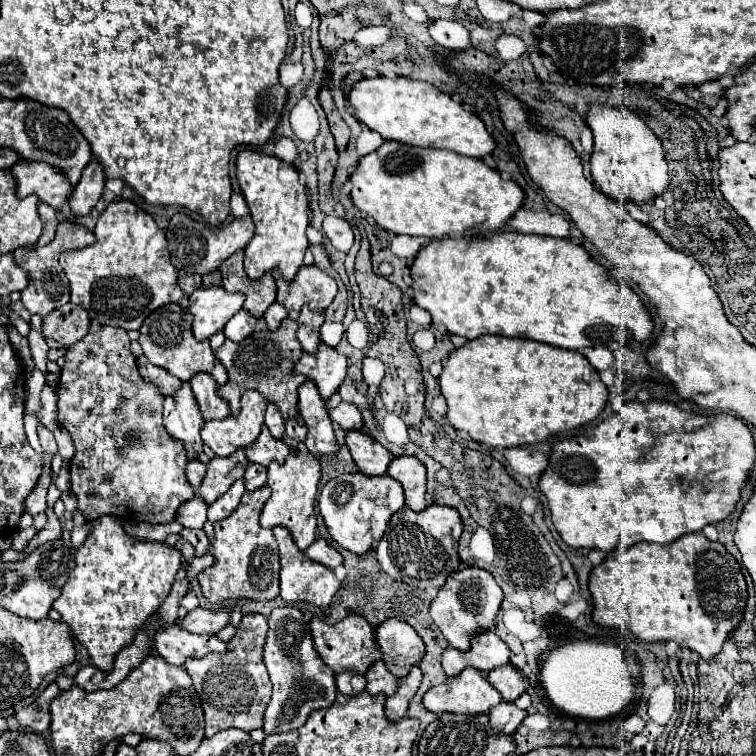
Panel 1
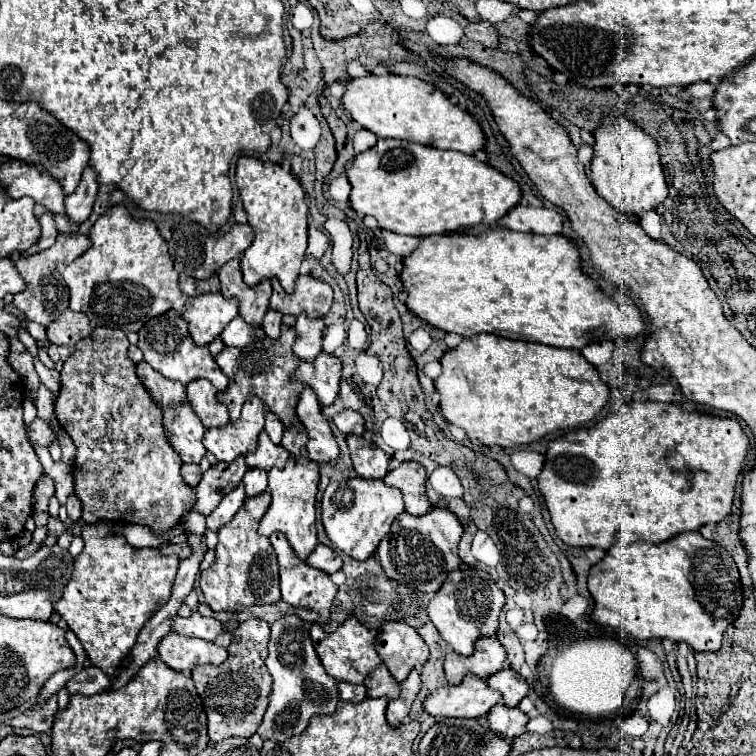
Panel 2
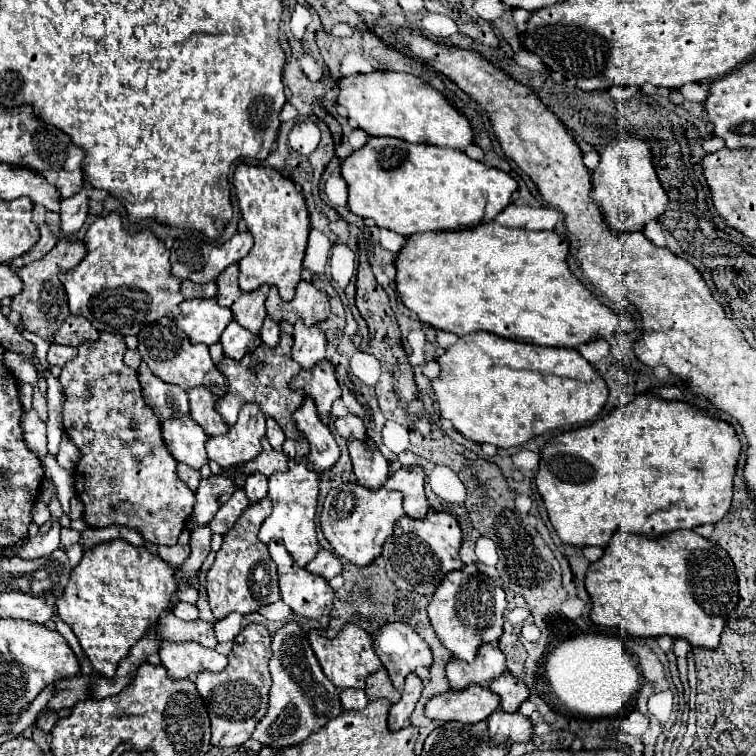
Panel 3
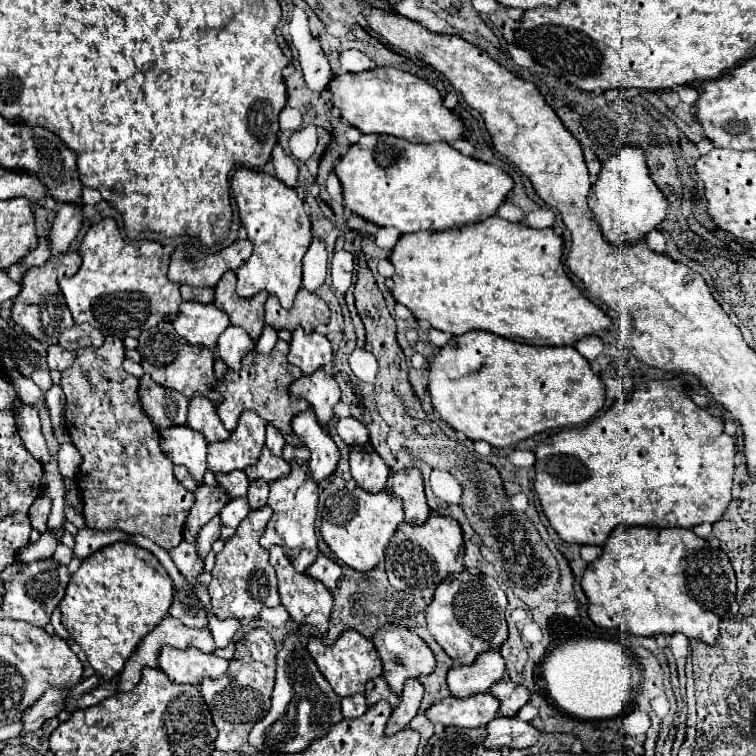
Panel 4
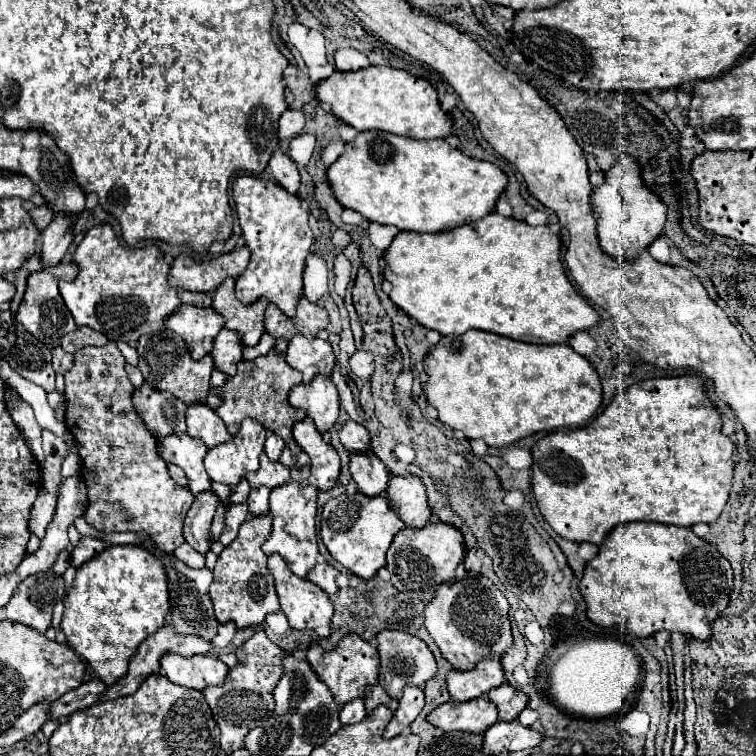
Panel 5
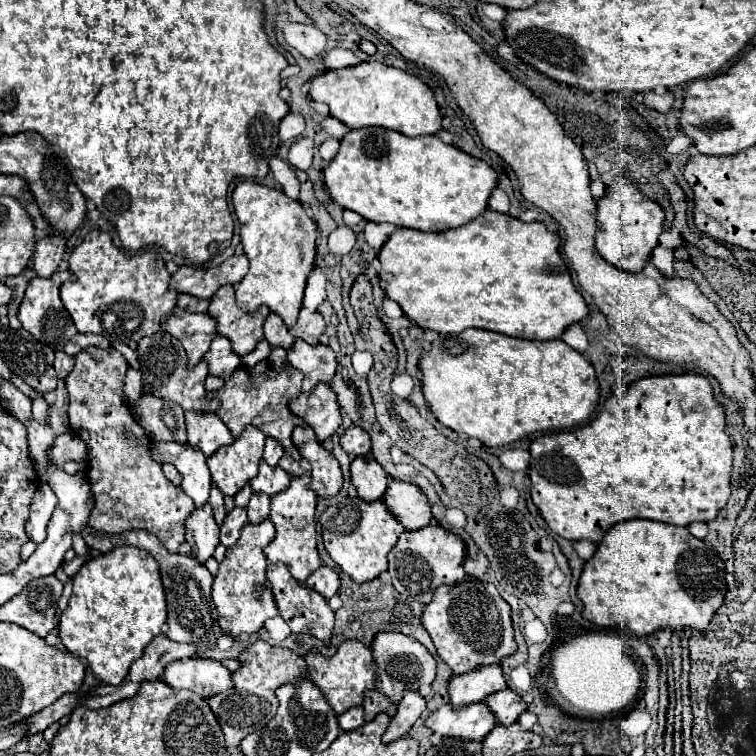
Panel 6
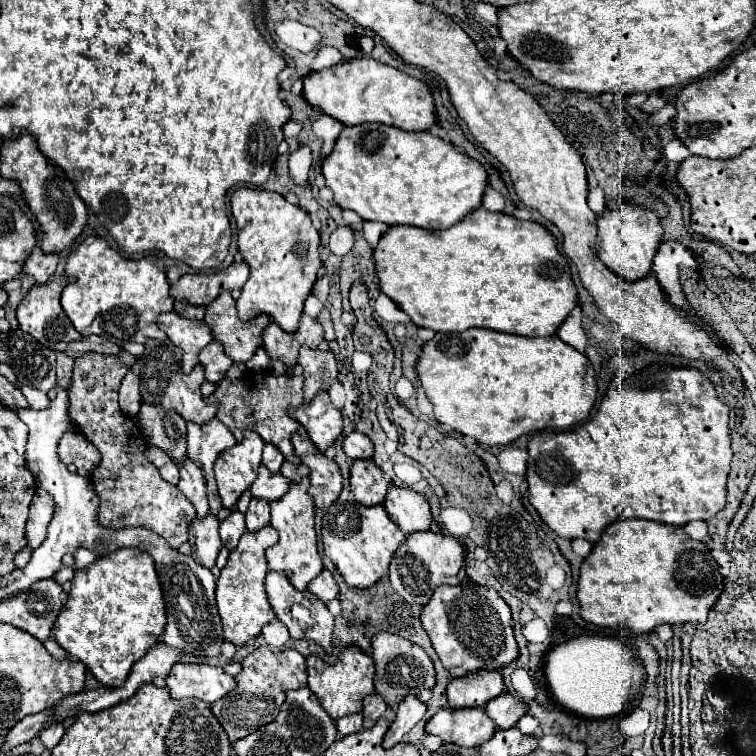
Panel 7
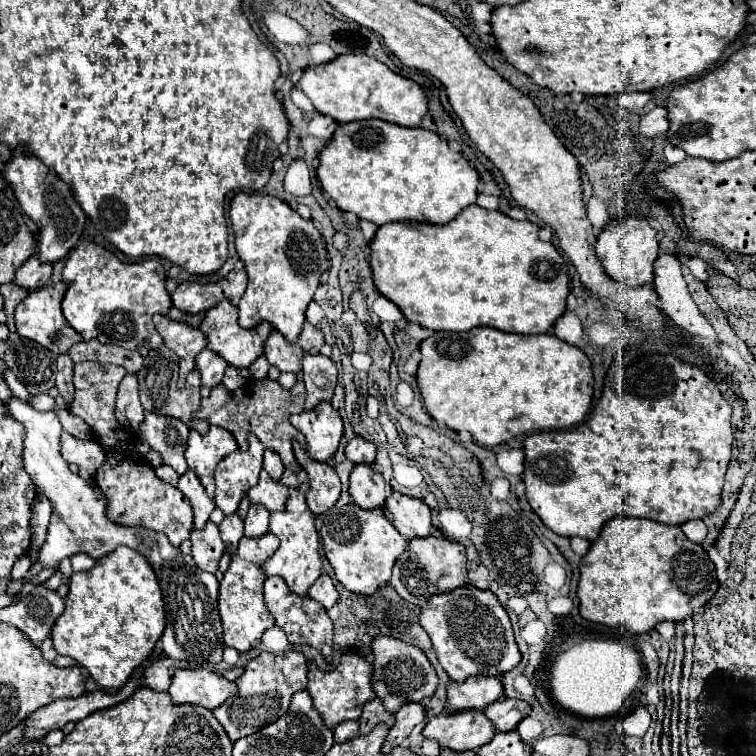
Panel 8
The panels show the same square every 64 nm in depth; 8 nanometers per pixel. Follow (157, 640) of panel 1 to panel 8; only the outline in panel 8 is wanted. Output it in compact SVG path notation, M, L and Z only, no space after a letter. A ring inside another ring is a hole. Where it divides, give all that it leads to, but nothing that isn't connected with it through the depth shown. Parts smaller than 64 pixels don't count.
M178 668L172 676L172 684L168 694L172 696L174 704L198 704L204 708L216 708L226 698L236 694L236 682L226 680L222 674L212 670L192 670L192 668Z

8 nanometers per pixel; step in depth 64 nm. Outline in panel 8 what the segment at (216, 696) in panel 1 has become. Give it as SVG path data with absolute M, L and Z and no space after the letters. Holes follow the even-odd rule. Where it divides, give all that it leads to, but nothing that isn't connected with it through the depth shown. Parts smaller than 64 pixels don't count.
M286 650L284 654L260 652L256 658L248 660L244 674L236 680L238 694L230 696L220 708L214 710L216 720L224 726L228 738L236 742L238 738L258 732L264 724L270 724L288 710L294 692L306 688L306 658L296 650Z

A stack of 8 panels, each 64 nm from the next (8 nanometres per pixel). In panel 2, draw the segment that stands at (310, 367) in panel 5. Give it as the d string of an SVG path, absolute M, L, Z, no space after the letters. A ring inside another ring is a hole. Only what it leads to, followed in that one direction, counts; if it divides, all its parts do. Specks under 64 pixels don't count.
M300 314L296 320L296 342L294 352L302 360L314 360L322 352L322 330L324 320L308 320L308 316Z

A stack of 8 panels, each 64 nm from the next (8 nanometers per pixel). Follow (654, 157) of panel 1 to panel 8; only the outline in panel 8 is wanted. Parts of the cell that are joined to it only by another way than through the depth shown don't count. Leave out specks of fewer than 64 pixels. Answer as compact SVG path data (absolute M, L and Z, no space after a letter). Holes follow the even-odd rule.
M626 216L626 220L612 220L606 224L596 242L596 256L602 262L608 276L622 286L640 286L652 282L654 260L658 256L658 236L644 216Z

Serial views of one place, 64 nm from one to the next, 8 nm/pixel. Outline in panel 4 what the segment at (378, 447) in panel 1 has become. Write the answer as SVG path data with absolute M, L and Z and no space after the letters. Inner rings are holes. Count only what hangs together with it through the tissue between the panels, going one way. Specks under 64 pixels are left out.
M350 448L352 478L366 492L382 492L388 480L388 466L378 452L366 452L364 448Z

